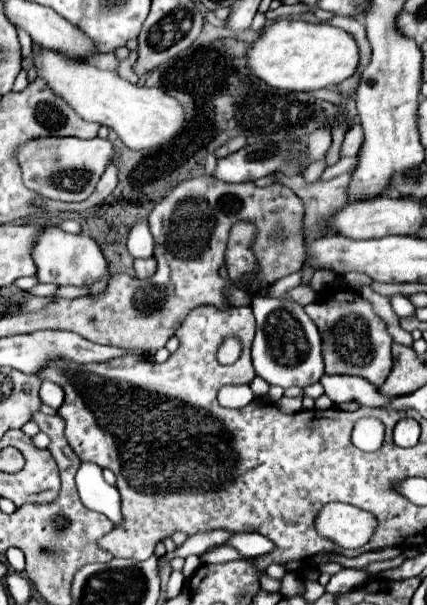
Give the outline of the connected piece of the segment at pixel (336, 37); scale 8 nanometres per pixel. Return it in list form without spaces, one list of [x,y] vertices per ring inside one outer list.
[[[280,18],[266,26],[250,44],[246,60],[250,72],[268,86],[302,92],[330,88],[350,78],[358,66],[358,48],[348,32],[330,24],[308,24]]]

